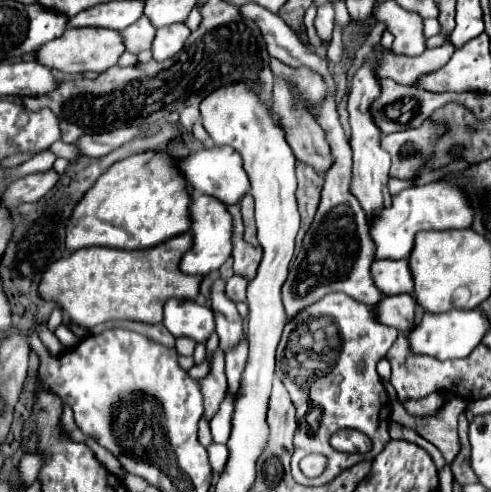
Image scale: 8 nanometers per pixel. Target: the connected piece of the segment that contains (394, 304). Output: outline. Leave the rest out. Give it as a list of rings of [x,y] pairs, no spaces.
[[[393,295],[383,297],[383,303],[379,303],[379,321],[387,323],[391,327],[397,327],[401,333],[411,333],[415,327],[415,315],[417,315],[419,303],[415,303],[413,295]]]

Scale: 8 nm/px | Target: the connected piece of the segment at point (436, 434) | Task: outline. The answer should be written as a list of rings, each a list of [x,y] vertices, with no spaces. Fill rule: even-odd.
[[[445,397],[445,403],[441,405],[441,411],[437,415],[427,417],[415,417],[407,413],[407,409],[401,403],[393,405],[391,419],[415,429],[423,439],[431,441],[445,457],[447,463],[451,463],[459,451],[459,439],[457,439],[457,417],[465,411],[467,403],[457,397]]]

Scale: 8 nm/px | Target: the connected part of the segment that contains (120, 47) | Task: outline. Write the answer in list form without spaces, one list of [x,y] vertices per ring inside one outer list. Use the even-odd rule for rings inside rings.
[[[67,27],[67,31],[59,39],[53,39],[51,43],[43,45],[37,51],[37,61],[65,73],[83,73],[83,71],[103,73],[119,61],[123,51],[125,51],[125,43],[119,31],[101,29],[101,27],[83,27],[83,29]]]

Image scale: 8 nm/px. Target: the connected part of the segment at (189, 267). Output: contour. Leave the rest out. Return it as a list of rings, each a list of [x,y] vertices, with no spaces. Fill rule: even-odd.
[[[197,193],[193,195],[191,203],[191,233],[193,233],[193,247],[183,255],[181,259],[181,271],[189,275],[207,275],[215,269],[219,269],[233,251],[233,217],[227,211],[227,205],[211,195]]]

